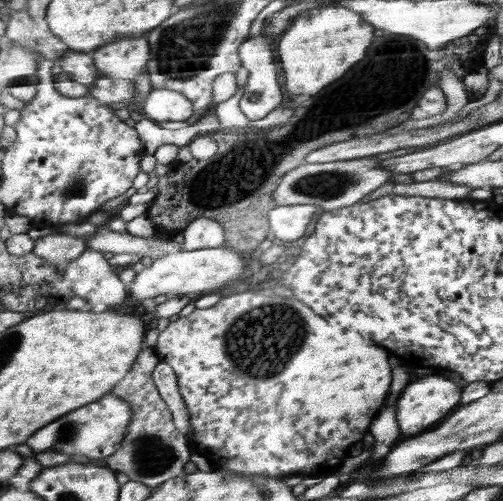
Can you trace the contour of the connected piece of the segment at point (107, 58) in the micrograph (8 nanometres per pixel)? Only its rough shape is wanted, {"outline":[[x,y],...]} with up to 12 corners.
{"outline":[[145,37],[119,39],[92,53],[100,75],[133,80],[150,56]]}

